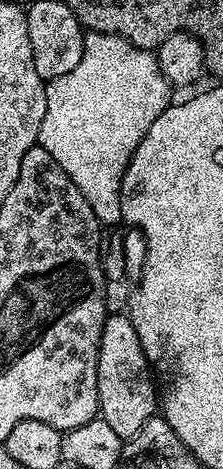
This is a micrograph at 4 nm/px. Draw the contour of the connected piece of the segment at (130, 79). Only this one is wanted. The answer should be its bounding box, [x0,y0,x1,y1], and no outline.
[38,32,173,228]

